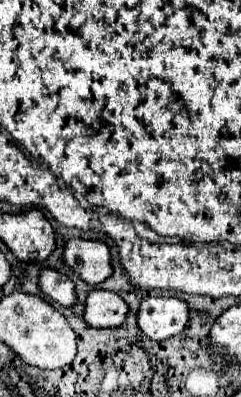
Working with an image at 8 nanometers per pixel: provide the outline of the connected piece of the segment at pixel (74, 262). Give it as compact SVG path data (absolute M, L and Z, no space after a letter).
M69 239L65 241L63 259L69 271L79 275L89 285L97 285L113 273L109 249L101 241Z

